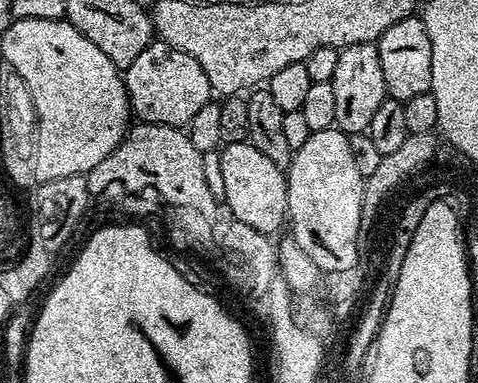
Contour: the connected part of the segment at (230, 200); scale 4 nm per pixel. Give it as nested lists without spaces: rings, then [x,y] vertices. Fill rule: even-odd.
[[[228,142],[221,147],[222,159],[220,172],[224,172],[224,206],[230,209],[230,218],[244,220],[251,228],[261,234],[277,235],[281,226],[288,222],[288,192],[283,167],[272,164],[268,156],[264,156],[249,142]]]

